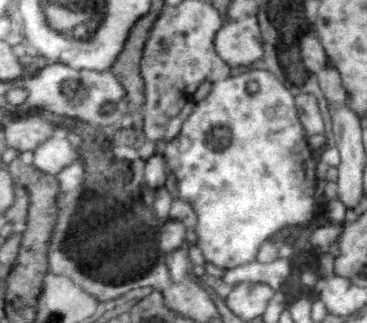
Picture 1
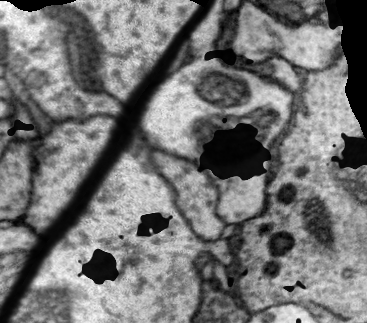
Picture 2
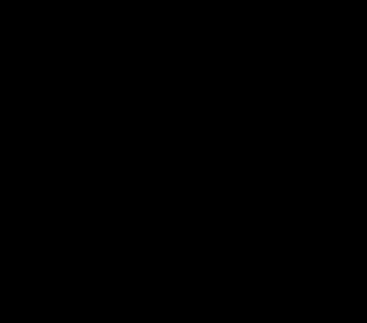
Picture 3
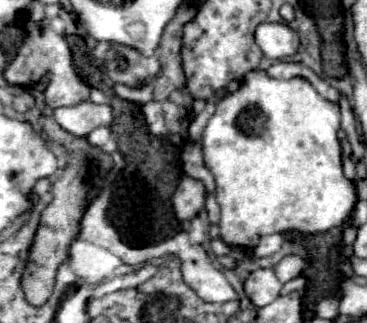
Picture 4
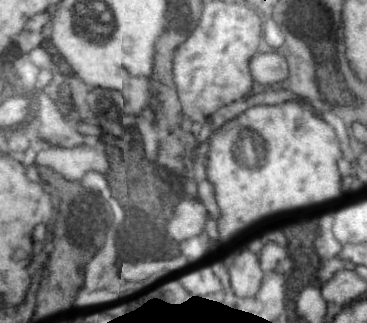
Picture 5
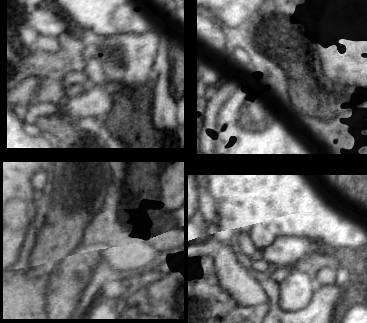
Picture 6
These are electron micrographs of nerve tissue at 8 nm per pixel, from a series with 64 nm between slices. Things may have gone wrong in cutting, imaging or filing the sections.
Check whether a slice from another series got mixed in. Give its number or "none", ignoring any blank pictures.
2

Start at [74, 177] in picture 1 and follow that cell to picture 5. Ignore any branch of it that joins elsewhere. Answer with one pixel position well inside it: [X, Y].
[96, 182]

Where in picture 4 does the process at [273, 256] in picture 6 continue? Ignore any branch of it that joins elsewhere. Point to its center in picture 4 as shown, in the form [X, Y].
[269, 246]

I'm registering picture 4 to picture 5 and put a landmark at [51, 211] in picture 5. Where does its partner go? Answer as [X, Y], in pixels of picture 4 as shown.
[59, 161]

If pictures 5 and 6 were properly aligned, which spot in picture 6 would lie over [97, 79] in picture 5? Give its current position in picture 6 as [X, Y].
[101, 28]

